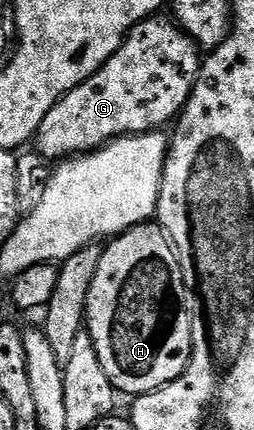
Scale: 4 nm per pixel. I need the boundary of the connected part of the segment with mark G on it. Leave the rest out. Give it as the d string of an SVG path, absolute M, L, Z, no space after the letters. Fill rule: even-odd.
M158 19L141 20L131 28L116 54L92 78L48 110L36 137L37 151L47 161L96 152L119 136L165 129L181 113L202 68L200 49L173 19Z

